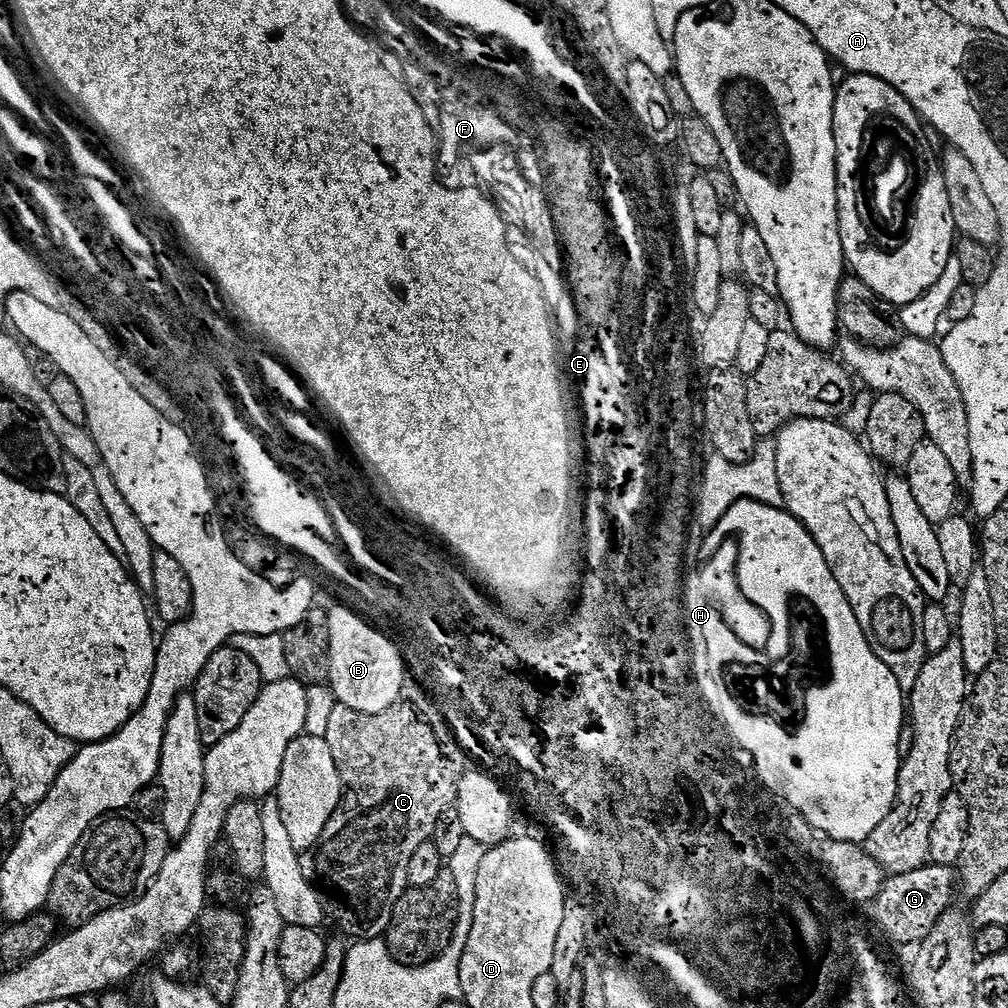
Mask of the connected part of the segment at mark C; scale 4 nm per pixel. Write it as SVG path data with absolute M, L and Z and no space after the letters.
M407 702L390 706L390 710L382 710L382 714L362 714L342 703L335 707L322 735L330 746L330 754L334 754L340 781L346 787L340 805L330 822L326 822L326 830L322 830L320 842L314 849L316 857L312 860L312 868L310 864L310 876L321 897L340 895L340 901L327 901L329 921L333 920L346 935L356 936L352 938L357 941L379 940L387 933L394 906L409 891L407 867L410 858L423 843L436 836L436 827L444 811L447 808L449 811L456 803L458 771L445 749L440 747L440 740L432 733L431 726Z

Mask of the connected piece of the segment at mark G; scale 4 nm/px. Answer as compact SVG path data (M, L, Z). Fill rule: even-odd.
M929 863L914 872L889 875L884 889L870 905L872 920L880 927L881 934L900 948L922 944L930 932L936 930L943 912L953 906L952 884L954 888L953 869L943 864Z

